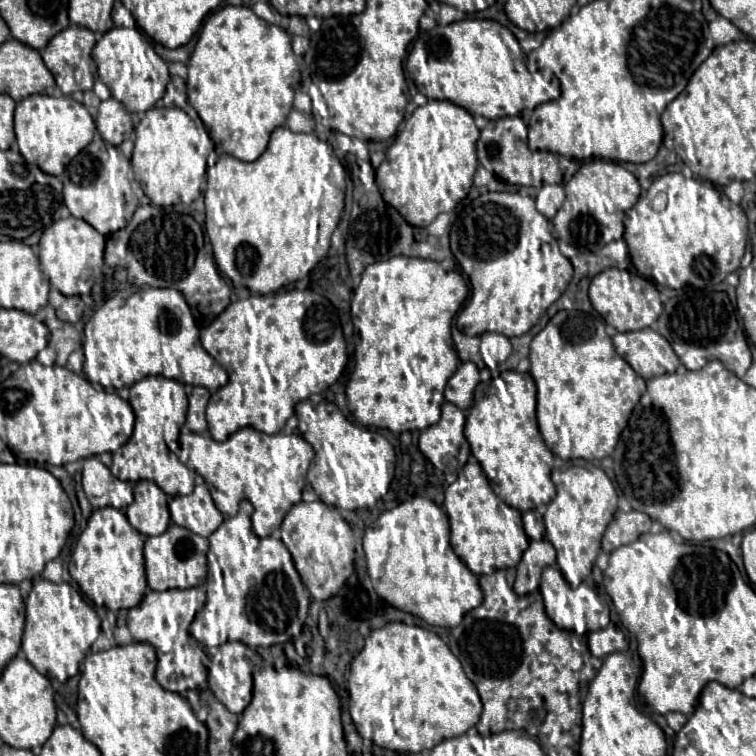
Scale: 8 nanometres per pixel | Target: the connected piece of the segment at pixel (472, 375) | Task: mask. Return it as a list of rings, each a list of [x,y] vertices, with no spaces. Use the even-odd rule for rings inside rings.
[[[470,361],[460,363],[458,371],[450,377],[446,389],[444,389],[444,397],[446,401],[454,403],[460,409],[468,409],[472,405],[472,397],[474,397],[474,387],[478,385],[480,375],[478,375],[478,367]]]

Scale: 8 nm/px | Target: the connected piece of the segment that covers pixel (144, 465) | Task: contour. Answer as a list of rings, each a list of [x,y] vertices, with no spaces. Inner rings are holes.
[[[152,375],[130,387],[128,401],[134,409],[136,425],[128,443],[112,454],[112,475],[123,481],[154,481],[168,495],[190,495],[190,491],[194,489],[194,471],[182,465],[174,453],[178,447],[178,431],[186,421],[188,407],[184,383],[166,379],[162,375]],[[162,419],[166,421],[162,423]]]

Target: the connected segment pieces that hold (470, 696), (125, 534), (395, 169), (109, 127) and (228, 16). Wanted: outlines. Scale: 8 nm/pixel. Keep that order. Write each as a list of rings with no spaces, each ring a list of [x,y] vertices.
[[[386,623],[366,637],[362,651],[350,665],[347,690],[349,713],[356,728],[357,723],[361,723],[358,728],[362,736],[371,737],[374,732],[372,739],[376,745],[398,753],[432,749],[442,739],[466,733],[478,723],[483,709],[474,683],[470,683],[458,657],[448,645],[434,631],[406,623]]]
[[[114,507],[94,509],[72,551],[68,571],[82,593],[92,599],[94,606],[104,606],[112,611],[136,607],[146,591],[142,545],[144,537],[134,531],[122,510]]]
[[[428,101],[406,119],[402,131],[398,131],[396,141],[386,151],[386,161],[376,171],[376,185],[386,203],[396,207],[396,211],[414,227],[428,227],[438,213],[452,211],[470,191],[472,177],[478,165],[476,141],[480,137],[472,115],[450,103],[450,101]]]
[[[112,97],[108,101],[100,103],[98,117],[96,117],[96,127],[98,127],[100,135],[104,137],[104,141],[108,141],[112,145],[120,145],[134,131],[130,113],[124,109],[122,103],[118,103]]]
[[[226,5],[206,19],[198,35],[194,53],[188,61],[187,97],[190,105],[204,121],[212,141],[224,153],[242,161],[254,161],[266,149],[270,133],[276,127],[284,125],[293,107],[294,87],[300,79],[301,74],[292,50],[290,35],[282,27],[266,23],[248,7]]]

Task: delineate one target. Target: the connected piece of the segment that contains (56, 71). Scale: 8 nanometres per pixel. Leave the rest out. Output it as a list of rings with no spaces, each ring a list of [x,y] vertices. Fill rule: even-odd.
[[[70,25],[64,31],[60,31],[58,35],[54,35],[50,39],[50,43],[40,51],[46,67],[54,75],[54,79],[64,95],[70,95],[74,91],[88,91],[88,89],[92,89],[94,79],[98,79],[96,63],[90,55],[94,43],[96,43],[96,35],[90,29],[80,27],[80,25]]]

